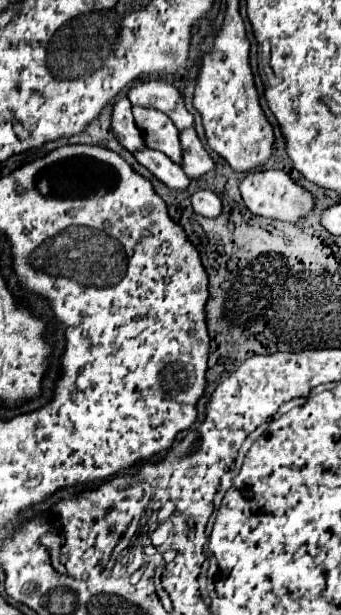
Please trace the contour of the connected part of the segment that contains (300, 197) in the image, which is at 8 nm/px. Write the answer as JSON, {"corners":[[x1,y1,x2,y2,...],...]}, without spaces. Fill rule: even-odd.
{"corners":[[283,170,249,172,245,176,245,180,241,180,239,190,241,190,245,206,257,216,275,218,275,220,283,220,283,222,299,222,303,216,307,216,307,212,313,210,311,194,307,194,305,188,297,186]]}

